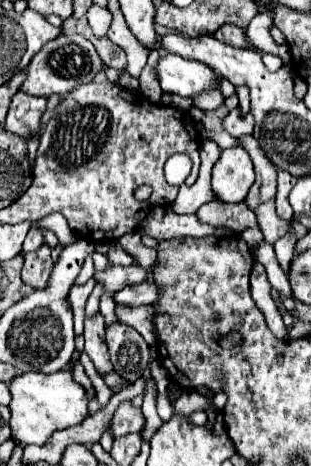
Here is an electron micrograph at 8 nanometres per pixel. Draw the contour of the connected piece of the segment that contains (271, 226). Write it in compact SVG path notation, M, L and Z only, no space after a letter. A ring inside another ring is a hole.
M262 202L262 206L254 208L252 212L256 214L258 226L268 244L274 244L282 234L288 232L288 222L278 218L278 214L274 210L274 202Z

